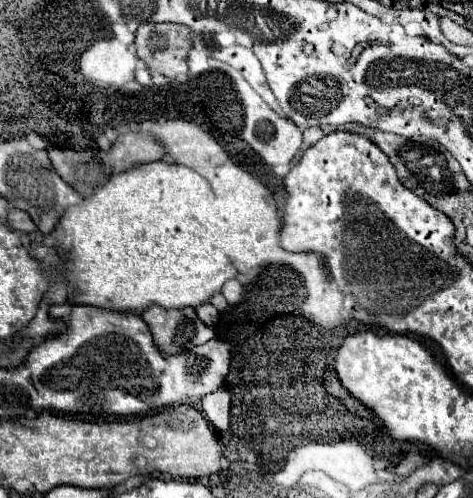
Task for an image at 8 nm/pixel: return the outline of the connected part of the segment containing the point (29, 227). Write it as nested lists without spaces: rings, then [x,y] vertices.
[[[11,207],[11,209],[9,209],[9,213],[7,213],[7,221],[9,221],[9,225],[11,225],[13,229],[25,231],[25,233],[35,231],[35,223],[31,221],[29,213],[25,213],[25,211],[21,211],[21,209]]]

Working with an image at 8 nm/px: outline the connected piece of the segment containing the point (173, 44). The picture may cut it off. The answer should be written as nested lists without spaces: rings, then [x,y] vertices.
[[[139,25],[135,49],[145,65],[165,77],[187,73],[187,53],[193,45],[193,33],[185,25]]]

